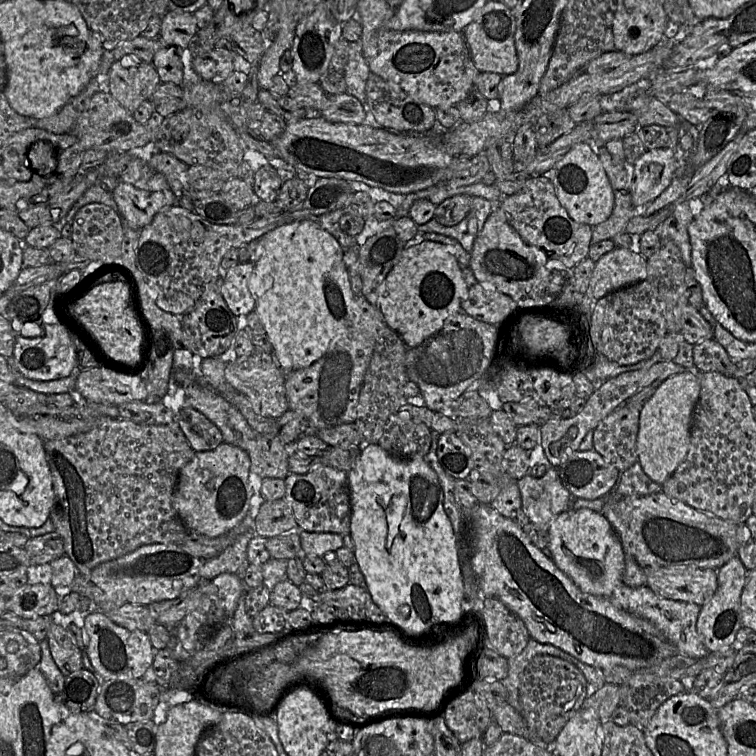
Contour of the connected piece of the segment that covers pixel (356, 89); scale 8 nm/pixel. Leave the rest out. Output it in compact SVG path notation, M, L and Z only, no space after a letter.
M361 37L349 42L348 61L343 71L346 92L366 103L366 83L371 73L363 54Z

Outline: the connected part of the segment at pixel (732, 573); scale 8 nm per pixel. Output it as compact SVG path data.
M738 556L733 557L718 569L718 588L713 597L701 607L697 631L709 652L730 648L743 627L741 619L741 596L747 582L748 570Z

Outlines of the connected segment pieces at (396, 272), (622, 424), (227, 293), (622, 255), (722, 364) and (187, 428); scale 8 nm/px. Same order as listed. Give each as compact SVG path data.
M424 240L403 250L378 289L376 307L382 314L384 322L399 334L407 348L415 348L441 331L453 315L462 311L461 305L468 296L468 290L462 266L450 250L441 243Z
M622 404L594 429L593 449L620 472L636 461L641 408Z
M247 261L231 267L225 277L222 295L235 317L255 310L255 299L248 287L254 268L255 263Z
M615 247L595 263L590 287L595 299L647 279L647 259L629 248Z
M706 339L693 345L694 365L701 372L719 372L734 377L736 362L715 340Z
M183 407L175 414L189 445L195 452L211 451L223 443L223 436L217 426L199 411Z

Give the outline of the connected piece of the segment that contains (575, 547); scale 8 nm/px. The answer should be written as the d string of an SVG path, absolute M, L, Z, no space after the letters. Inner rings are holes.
M590 509L567 510L551 523L548 548L556 566L584 593L611 598L614 590L623 585L625 552L610 522Z

